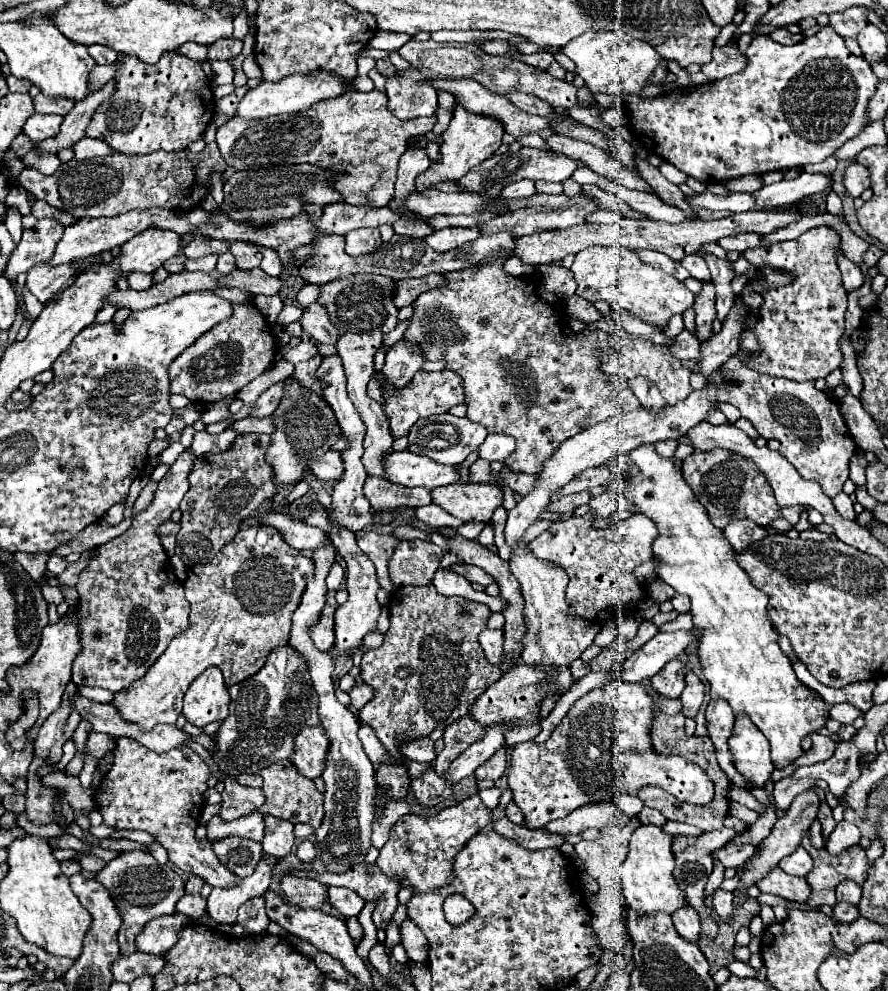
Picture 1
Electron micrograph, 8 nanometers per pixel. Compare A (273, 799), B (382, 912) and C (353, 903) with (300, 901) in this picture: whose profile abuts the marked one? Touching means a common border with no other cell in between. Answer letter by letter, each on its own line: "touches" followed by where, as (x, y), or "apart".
A: apart
B: touches (320, 882)
C: touches (333, 904)

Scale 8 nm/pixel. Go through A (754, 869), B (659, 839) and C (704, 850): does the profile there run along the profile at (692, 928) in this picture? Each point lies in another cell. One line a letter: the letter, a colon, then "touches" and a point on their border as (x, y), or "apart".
A: apart
B: touches (680, 908)
C: touches (696, 912)

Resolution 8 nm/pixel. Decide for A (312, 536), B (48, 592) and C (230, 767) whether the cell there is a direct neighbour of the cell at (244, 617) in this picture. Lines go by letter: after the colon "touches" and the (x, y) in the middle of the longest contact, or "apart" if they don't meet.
A: touches (282, 536)
B: apart
C: touches (259, 668)

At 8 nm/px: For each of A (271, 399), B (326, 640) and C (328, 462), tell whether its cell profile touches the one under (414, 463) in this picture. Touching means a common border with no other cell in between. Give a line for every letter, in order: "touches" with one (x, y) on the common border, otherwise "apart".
A: apart
B: apart
C: apart

